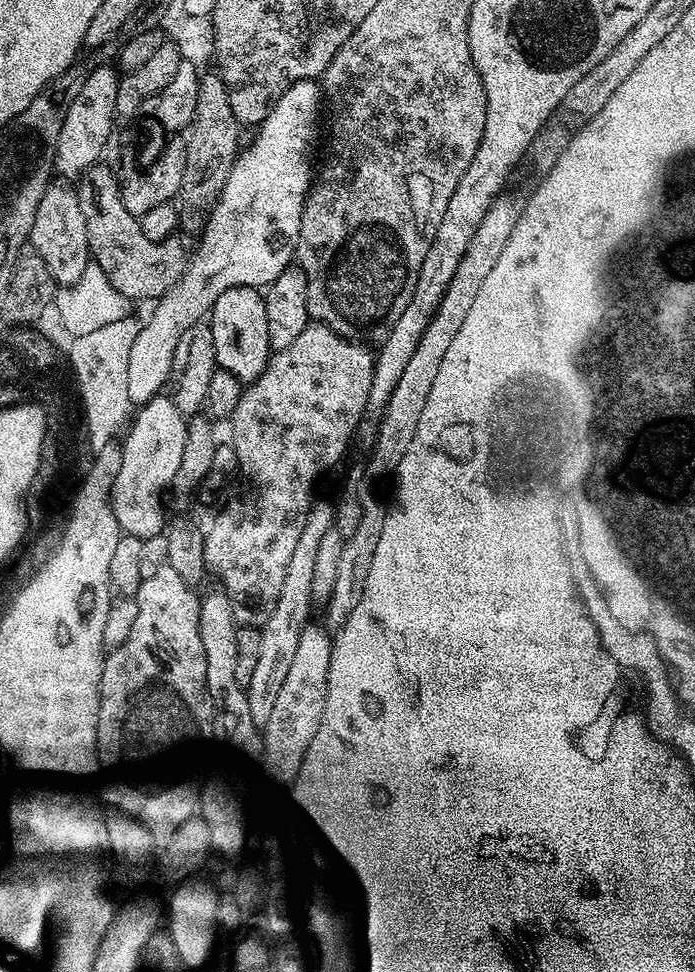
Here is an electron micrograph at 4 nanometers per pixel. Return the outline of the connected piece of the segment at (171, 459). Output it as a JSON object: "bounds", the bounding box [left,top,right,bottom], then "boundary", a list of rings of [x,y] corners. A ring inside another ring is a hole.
{"bounds":[112,395,188,538],"boundary":[[[171,395],[153,396],[135,409],[122,440],[122,466],[112,487],[112,509],[125,533],[141,538],[160,532],[164,522],[164,492],[169,491],[178,462],[182,462],[182,446],[186,446],[188,420],[172,401]]]}

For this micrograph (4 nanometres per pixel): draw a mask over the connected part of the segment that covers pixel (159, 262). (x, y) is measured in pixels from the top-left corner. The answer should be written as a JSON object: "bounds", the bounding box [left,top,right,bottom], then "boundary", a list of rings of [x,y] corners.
{"bounds":[75,162,186,302],"boundary":[[[97,162],[78,177],[80,188],[75,189],[80,199],[82,213],[86,218],[86,238],[89,239],[91,259],[96,261],[106,274],[110,284],[126,299],[135,302],[155,302],[164,296],[186,267],[184,248],[176,238],[151,240],[142,234],[137,217],[126,210],[120,193],[121,181],[104,165]]]}

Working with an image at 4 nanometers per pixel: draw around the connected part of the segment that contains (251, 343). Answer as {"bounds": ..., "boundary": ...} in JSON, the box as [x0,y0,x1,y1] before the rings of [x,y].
{"bounds":[210,288,270,382],"boundary":[[[231,288],[214,302],[210,313],[210,323],[214,334],[214,354],[216,363],[234,375],[241,382],[251,382],[262,374],[268,365],[270,345],[268,343],[268,323],[266,306],[259,288]]]}

